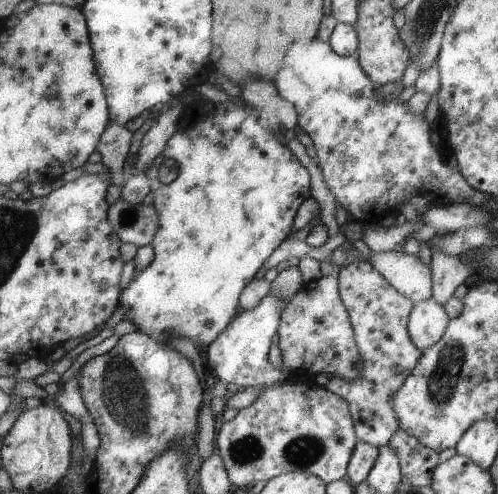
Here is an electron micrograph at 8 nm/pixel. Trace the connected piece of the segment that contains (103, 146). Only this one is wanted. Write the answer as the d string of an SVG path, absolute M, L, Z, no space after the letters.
M111 122L106 127L97 150L103 154L103 164L113 173L118 173L123 170L125 158L131 152L131 144L133 144L133 132L127 126Z

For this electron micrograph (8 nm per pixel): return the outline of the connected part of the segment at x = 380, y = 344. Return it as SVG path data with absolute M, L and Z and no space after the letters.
M366 260L343 265L336 275L363 360L361 374L353 382L333 375L326 387L349 402L359 440L383 448L400 429L399 416L391 406L391 396L405 384L423 356L423 351L415 346L408 327L416 304L407 295L401 294L384 274Z

